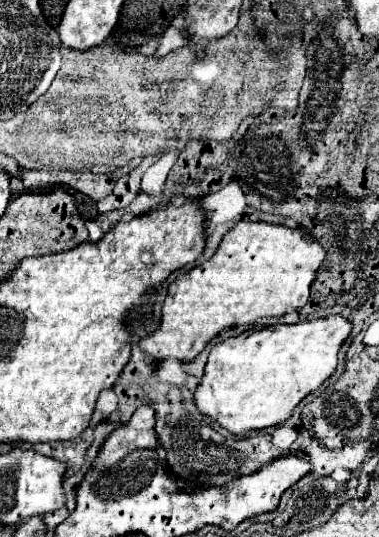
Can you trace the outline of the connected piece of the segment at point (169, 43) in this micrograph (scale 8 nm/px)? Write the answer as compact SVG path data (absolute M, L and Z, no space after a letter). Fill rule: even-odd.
M169 27L169 29L163 33L163 37L161 37L161 41L159 41L159 47L157 47L155 55L157 55L157 57L165 57L165 55L173 53L173 49L183 47L183 45L187 43L187 39L189 39L189 37L187 37L185 31L175 29L175 27Z

